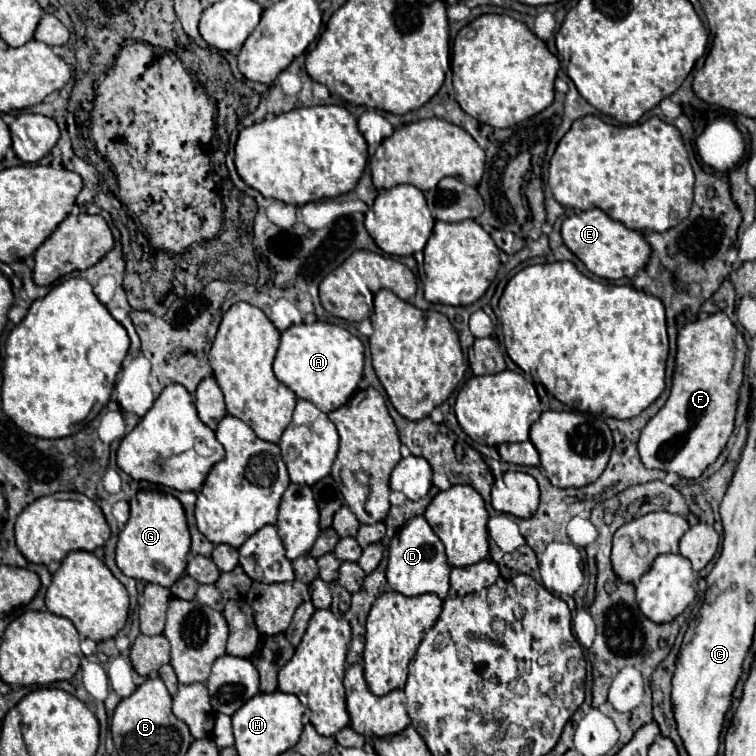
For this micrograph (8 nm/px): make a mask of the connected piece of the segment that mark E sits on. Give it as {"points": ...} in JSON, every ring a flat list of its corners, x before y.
{"points":[[592,208,586,212,578,212,562,222,562,238,564,244,584,262,584,266,606,280,620,280,624,276,632,278,638,270,642,270,650,262,652,248,642,232,626,228,622,222,612,220,604,210]]}

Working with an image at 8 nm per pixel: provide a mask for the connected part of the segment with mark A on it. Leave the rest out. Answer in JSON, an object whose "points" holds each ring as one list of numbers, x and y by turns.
{"points":[[298,324,280,336,278,354,274,360,276,378,286,384,298,398,310,400,318,410,332,412,346,404,362,380,364,344,348,330,328,324]]}

